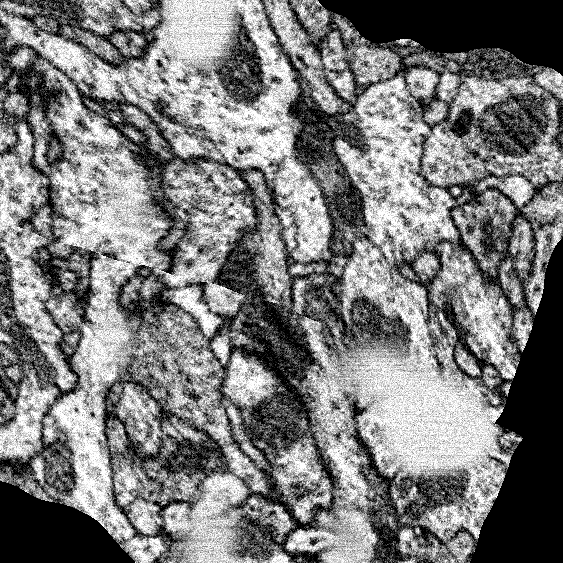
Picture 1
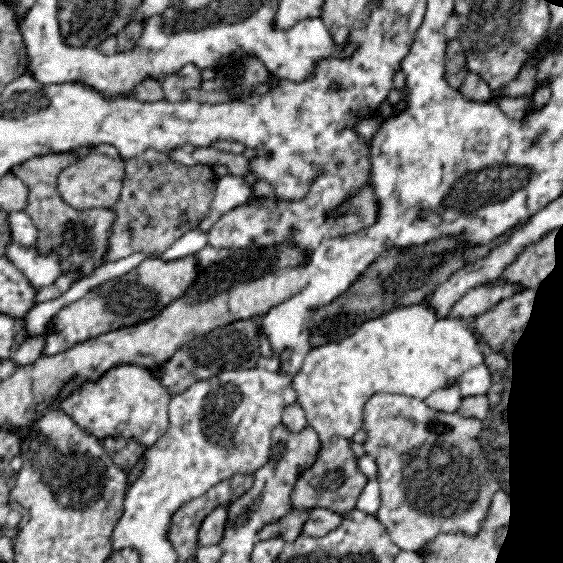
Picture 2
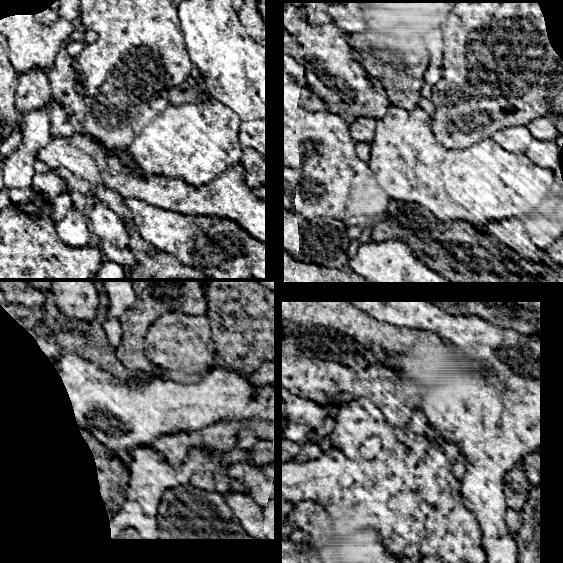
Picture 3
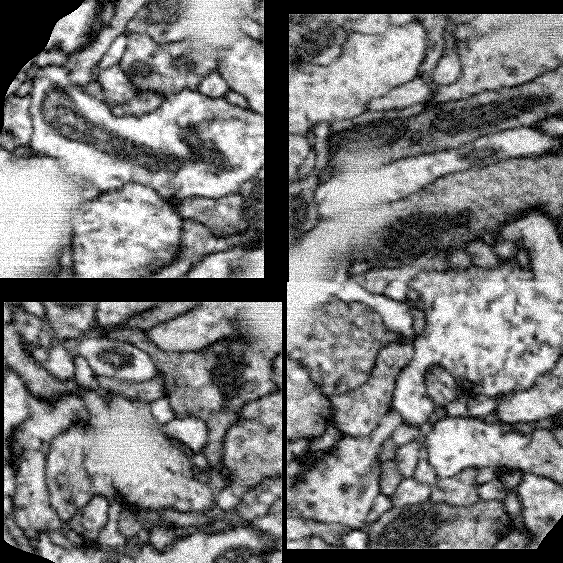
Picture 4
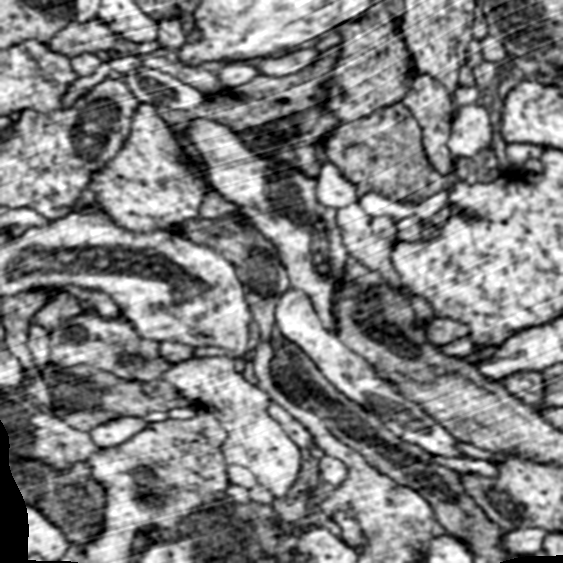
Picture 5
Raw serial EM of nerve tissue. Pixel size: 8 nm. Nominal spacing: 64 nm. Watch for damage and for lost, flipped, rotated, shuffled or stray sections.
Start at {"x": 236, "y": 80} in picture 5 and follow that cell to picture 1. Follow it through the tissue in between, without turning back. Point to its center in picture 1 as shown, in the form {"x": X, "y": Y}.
{"x": 220, "y": 491}

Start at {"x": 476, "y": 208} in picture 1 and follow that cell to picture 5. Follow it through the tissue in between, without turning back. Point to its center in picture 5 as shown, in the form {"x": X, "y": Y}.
{"x": 88, "y": 396}

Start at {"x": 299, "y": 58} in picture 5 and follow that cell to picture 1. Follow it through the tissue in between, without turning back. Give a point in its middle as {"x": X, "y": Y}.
{"x": 177, "y": 522}

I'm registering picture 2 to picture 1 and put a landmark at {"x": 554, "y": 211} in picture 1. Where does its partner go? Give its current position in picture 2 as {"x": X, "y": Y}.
{"x": 360, "y": 541}

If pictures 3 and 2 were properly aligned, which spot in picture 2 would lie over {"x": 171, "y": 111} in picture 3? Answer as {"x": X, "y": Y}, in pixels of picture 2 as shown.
{"x": 101, "y": 437}

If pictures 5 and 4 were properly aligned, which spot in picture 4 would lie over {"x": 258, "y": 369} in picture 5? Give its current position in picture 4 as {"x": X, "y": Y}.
{"x": 328, "y": 134}

